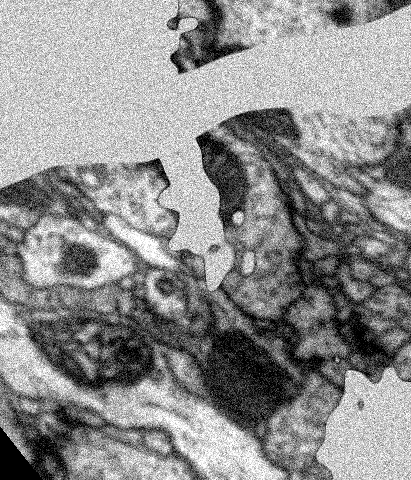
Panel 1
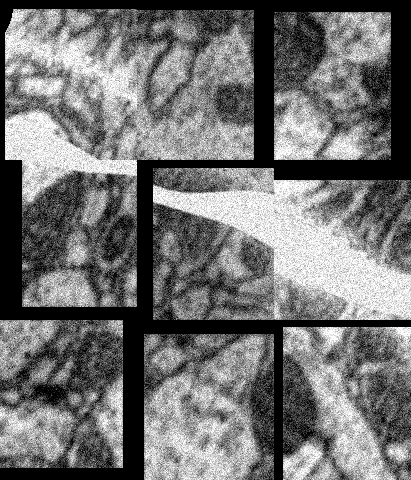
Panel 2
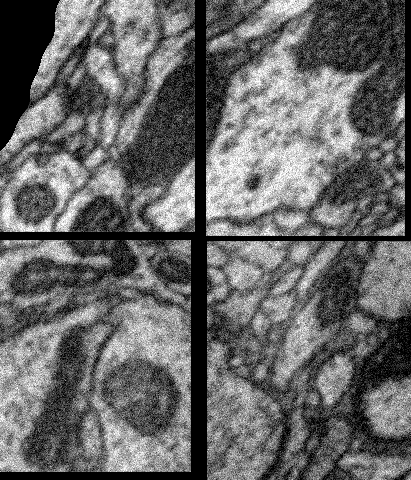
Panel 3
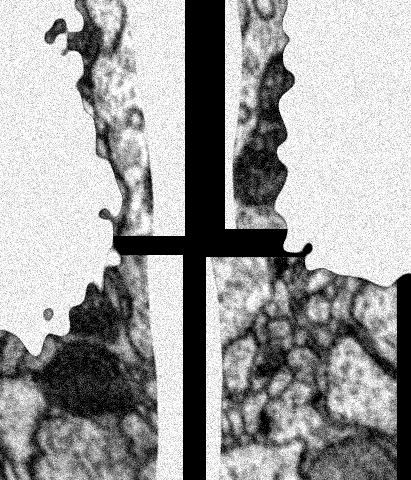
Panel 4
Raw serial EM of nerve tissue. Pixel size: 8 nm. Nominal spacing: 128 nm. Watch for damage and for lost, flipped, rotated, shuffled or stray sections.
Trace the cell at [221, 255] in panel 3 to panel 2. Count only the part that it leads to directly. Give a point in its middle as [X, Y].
[257, 287]

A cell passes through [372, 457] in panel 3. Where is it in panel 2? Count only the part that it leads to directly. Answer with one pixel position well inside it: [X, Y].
[48, 87]

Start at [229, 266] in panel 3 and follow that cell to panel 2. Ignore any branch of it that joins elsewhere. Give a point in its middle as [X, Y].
[188, 311]

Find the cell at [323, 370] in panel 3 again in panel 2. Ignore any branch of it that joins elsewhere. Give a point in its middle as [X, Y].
[95, 206]

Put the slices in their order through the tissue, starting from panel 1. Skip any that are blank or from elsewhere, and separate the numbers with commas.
1, 4, 2, 3

